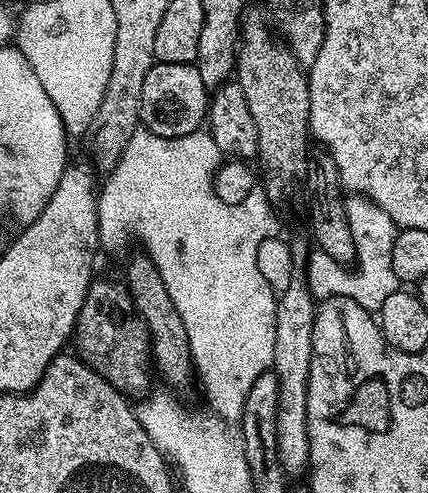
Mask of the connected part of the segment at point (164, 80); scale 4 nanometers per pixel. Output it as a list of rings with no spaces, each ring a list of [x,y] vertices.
[[[154,62],[143,81],[143,101],[141,102],[141,121],[144,130],[149,130],[150,136],[158,139],[183,137],[187,133],[198,130],[206,122],[210,88],[206,87],[203,77],[199,77],[199,69],[191,63],[159,63]]]

